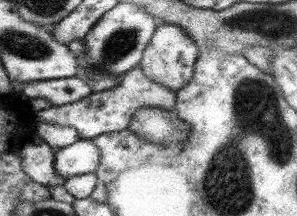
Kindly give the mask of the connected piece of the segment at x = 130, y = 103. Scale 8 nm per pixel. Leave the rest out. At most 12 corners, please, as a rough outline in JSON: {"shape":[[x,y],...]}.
{"shape":[[139,65],[116,86],[79,102],[34,111],[78,139],[128,128],[136,109],[175,105],[175,92]]}

